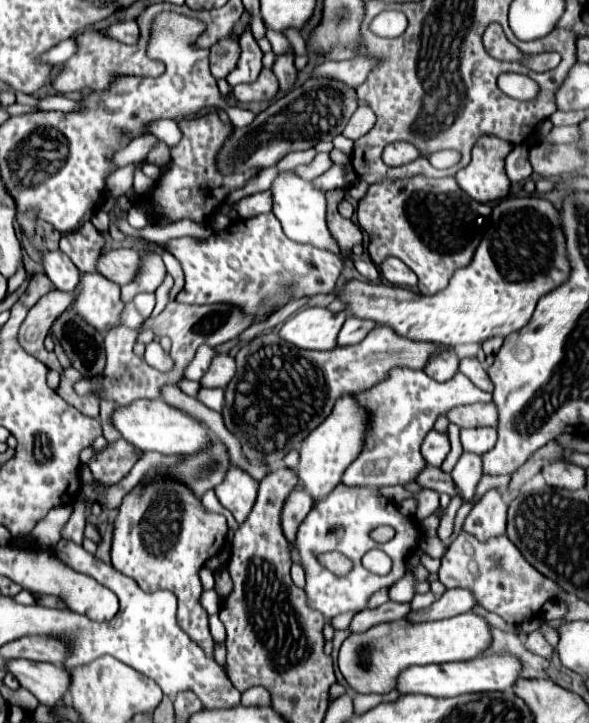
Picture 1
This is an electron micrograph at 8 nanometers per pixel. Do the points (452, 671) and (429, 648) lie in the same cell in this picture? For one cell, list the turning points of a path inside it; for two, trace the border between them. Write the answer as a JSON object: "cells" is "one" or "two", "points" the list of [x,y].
{"cells":"two","points":[[395,689],[398,677],[409,666],[467,661],[486,654]]}

